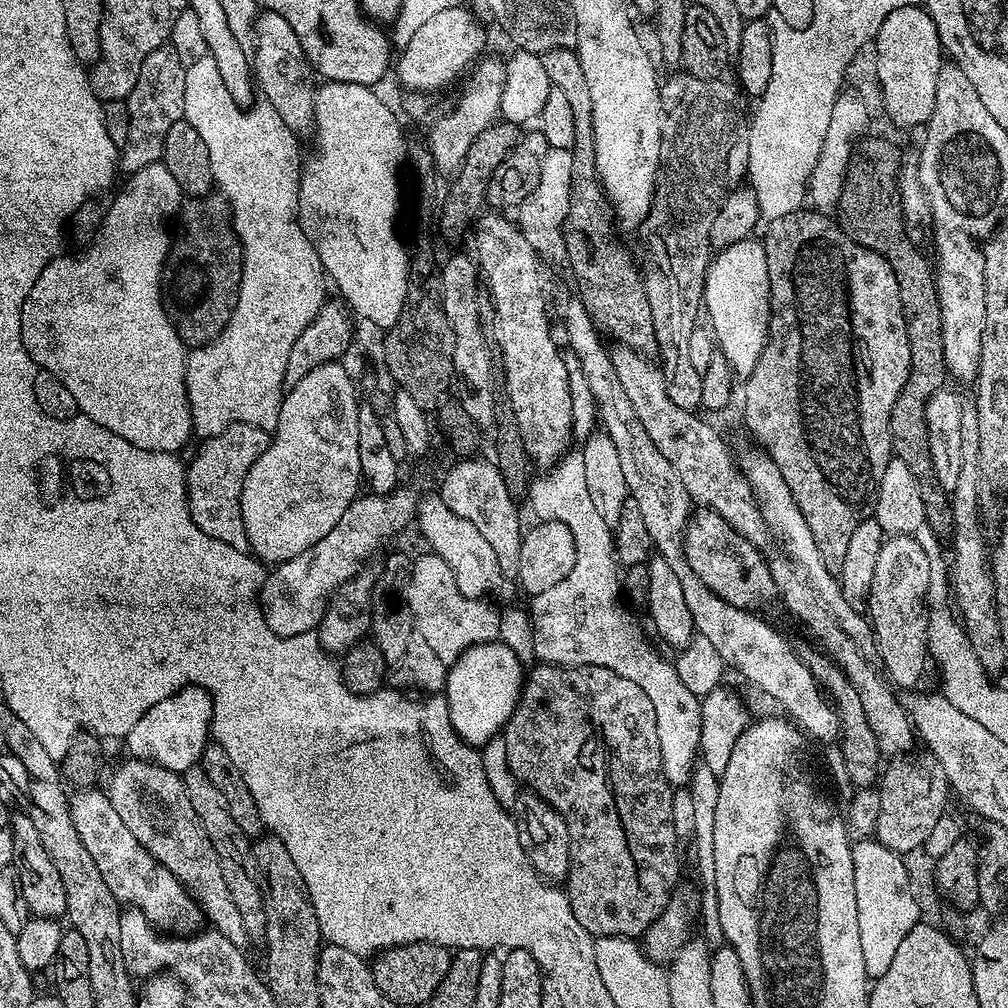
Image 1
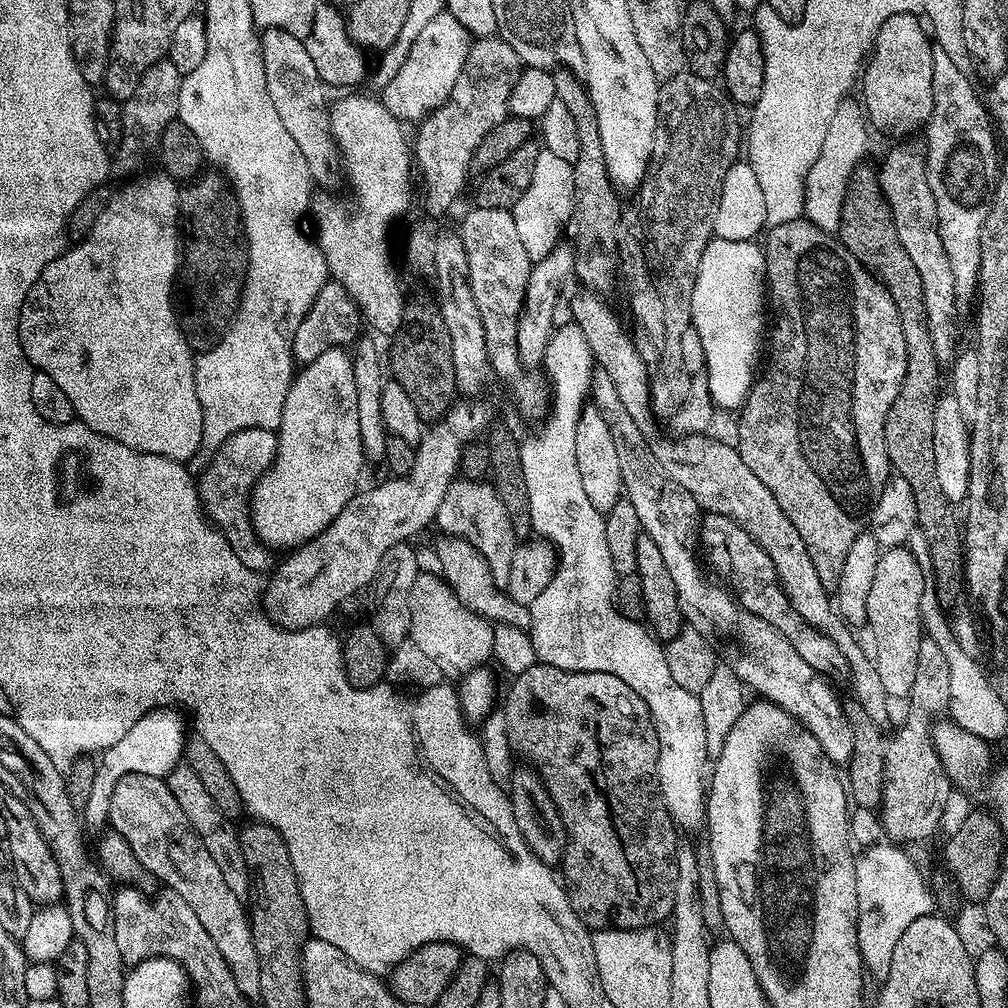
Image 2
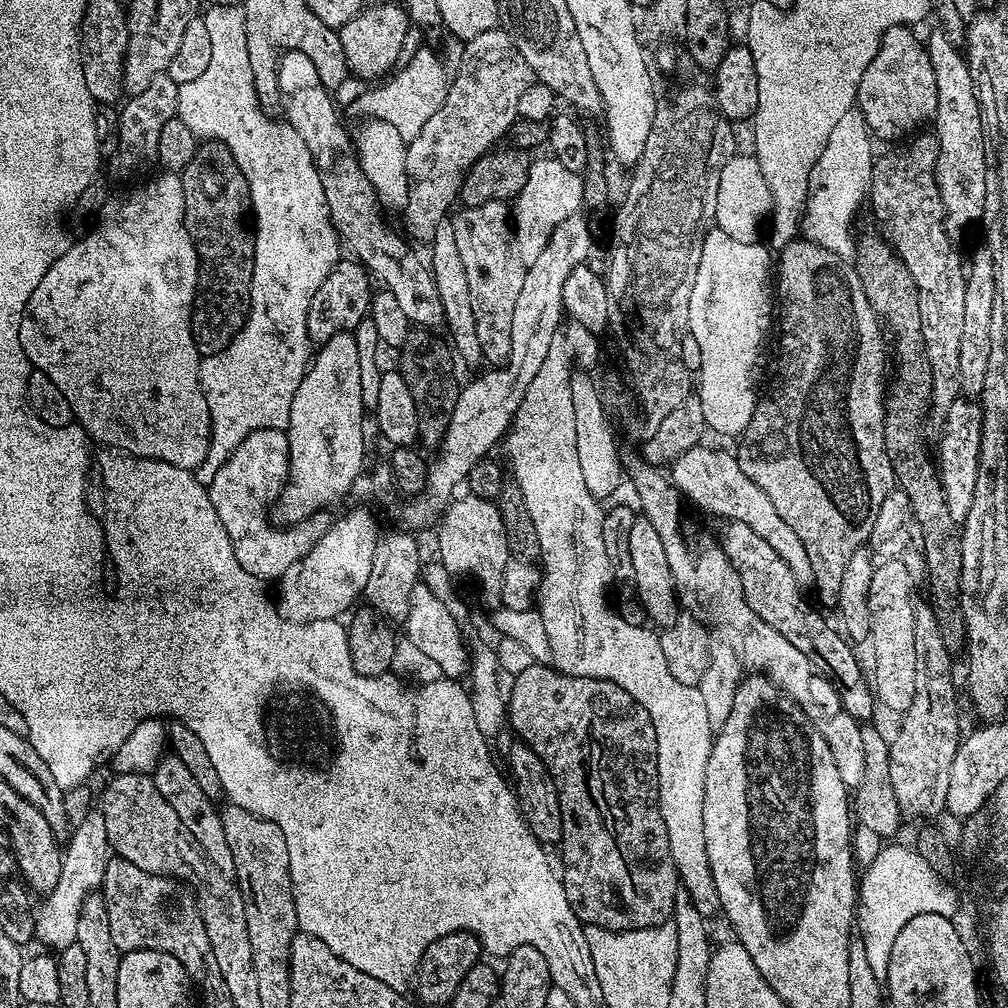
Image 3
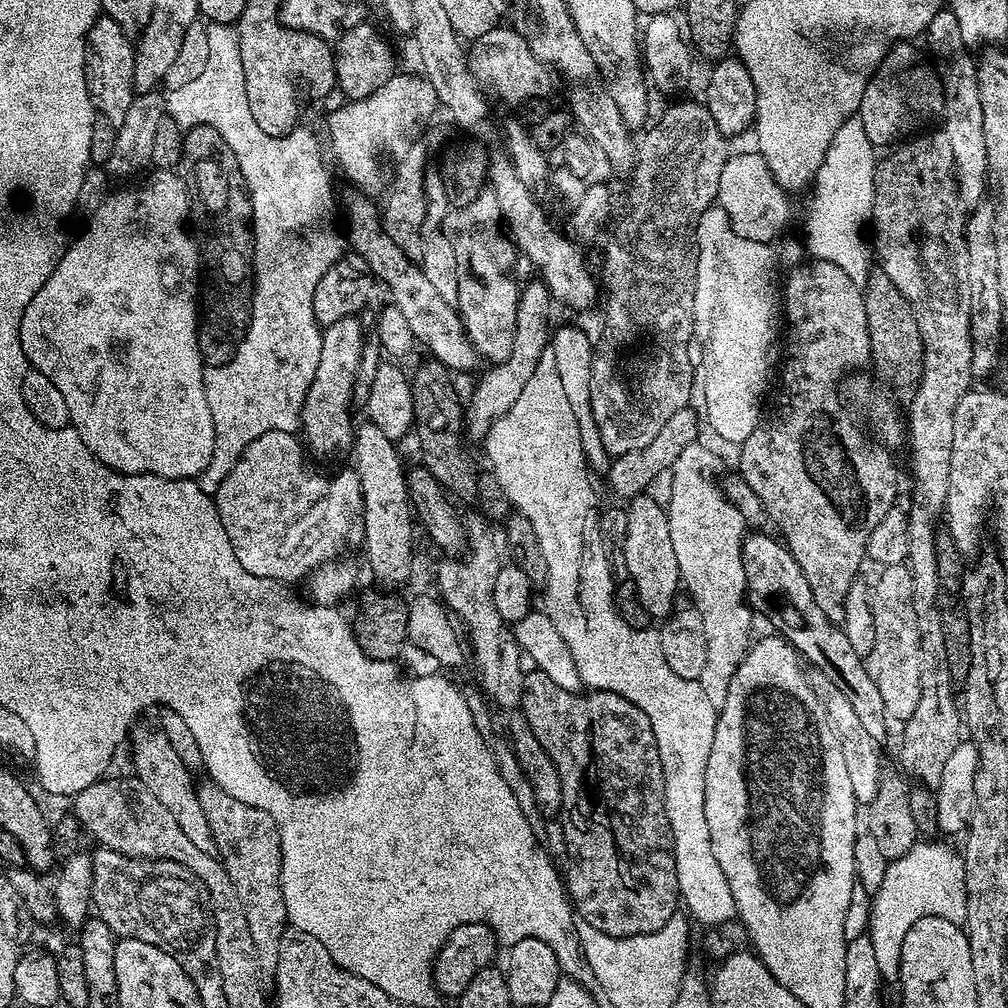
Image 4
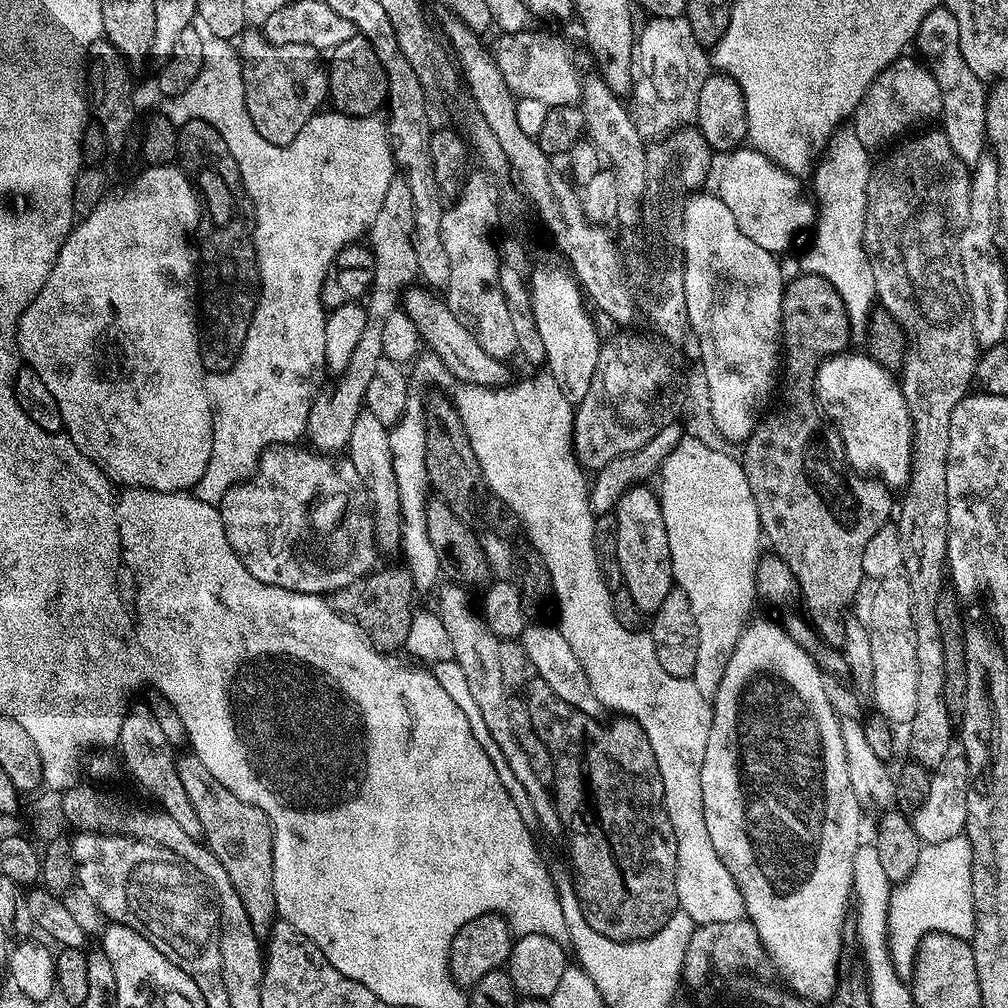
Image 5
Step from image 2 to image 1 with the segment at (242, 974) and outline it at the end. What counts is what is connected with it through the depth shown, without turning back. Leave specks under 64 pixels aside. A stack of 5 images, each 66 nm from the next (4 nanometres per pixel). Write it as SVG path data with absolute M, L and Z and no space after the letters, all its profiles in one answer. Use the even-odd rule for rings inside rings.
M128 758L124 765L112 776L106 787L106 795L118 810L118 818L126 822L130 834L146 846L146 850L161 866L170 870L180 879L180 883L191 892L200 906L201 913L209 920L211 927L222 934L241 950L247 949L250 939L241 915L234 906L230 891L226 888L219 866L218 854L207 837L206 830L194 812L184 777L149 760Z

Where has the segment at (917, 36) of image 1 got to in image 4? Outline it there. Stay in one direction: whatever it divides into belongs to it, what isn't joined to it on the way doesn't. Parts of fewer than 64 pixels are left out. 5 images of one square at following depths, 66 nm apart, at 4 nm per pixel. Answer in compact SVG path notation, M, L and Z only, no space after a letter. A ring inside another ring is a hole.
M912 42L893 44L882 58L878 70L870 78L866 86L866 94L862 94L858 115L866 130L866 138L870 138L873 146L895 145L919 133L923 129L920 128L923 124L941 119L944 95L940 78L936 75L935 67L916 53L914 45L915 43Z

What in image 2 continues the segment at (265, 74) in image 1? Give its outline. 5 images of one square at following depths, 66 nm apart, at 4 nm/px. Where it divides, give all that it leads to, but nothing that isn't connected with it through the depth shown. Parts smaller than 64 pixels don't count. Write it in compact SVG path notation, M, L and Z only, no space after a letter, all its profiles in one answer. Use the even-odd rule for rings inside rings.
M281 28L267 29L260 36L260 60L266 70L266 86L270 94L270 102L274 102L274 110L278 110L278 118L282 118L282 126L294 138L298 150L302 150L302 158L306 158L306 166L310 166L313 185L324 190L336 190L346 180L346 172L342 167L340 147L332 133L332 113L330 111L330 89L318 74L310 54L306 54L306 46L294 38L294 34L286 34Z

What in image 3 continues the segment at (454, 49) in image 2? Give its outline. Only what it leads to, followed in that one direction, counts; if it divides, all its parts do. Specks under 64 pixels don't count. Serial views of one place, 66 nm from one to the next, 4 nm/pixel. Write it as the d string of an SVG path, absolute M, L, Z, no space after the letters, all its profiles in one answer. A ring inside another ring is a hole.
M421 46L408 66L397 67L379 86L369 87L360 95L354 108L361 112L361 117L385 120L394 126L394 130L412 134L418 125L424 124L426 118L431 118L440 109L448 93L449 83L449 73L444 73L439 58L427 46ZM380 86L381 88L376 88ZM412 116L416 119L415 122L412 121Z

